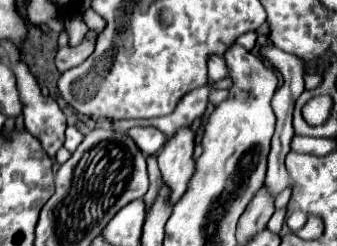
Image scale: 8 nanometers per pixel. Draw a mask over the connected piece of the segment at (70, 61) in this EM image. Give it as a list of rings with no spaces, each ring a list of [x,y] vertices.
[[[90,29],[90,31],[86,33],[86,37],[80,41],[80,45],[76,45],[76,47],[70,47],[70,45],[62,47],[62,49],[56,53],[56,67],[58,67],[60,71],[68,71],[68,69],[80,65],[82,61],[86,61],[86,59],[92,55],[92,49],[94,49],[94,45],[96,45],[96,35],[98,35],[98,33]]]

